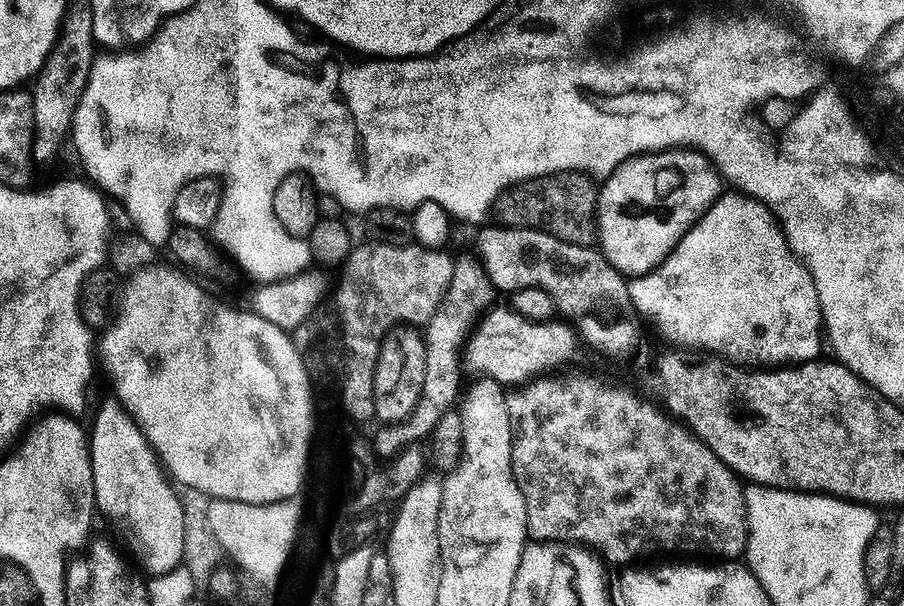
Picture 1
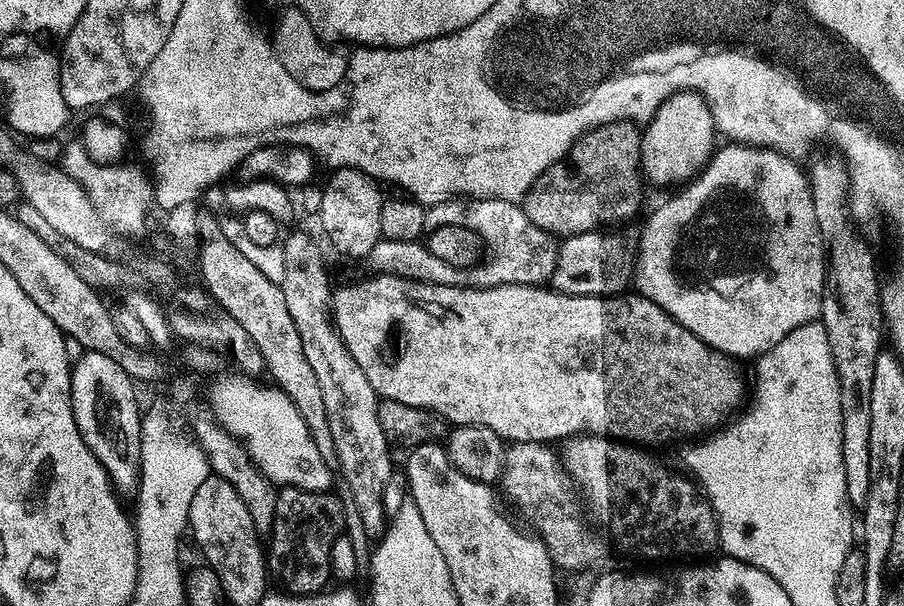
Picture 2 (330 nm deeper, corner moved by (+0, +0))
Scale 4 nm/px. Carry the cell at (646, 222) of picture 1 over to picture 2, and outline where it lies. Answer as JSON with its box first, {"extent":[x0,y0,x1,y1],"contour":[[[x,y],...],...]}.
{"extent":[640,92,718,185],"contour":[[[675,92],[666,98],[666,102],[662,102],[662,106],[658,106],[652,119],[643,125],[640,138],[643,179],[649,185],[687,185],[704,171],[717,144],[718,133],[710,106],[706,106],[706,102],[696,92]]]}

